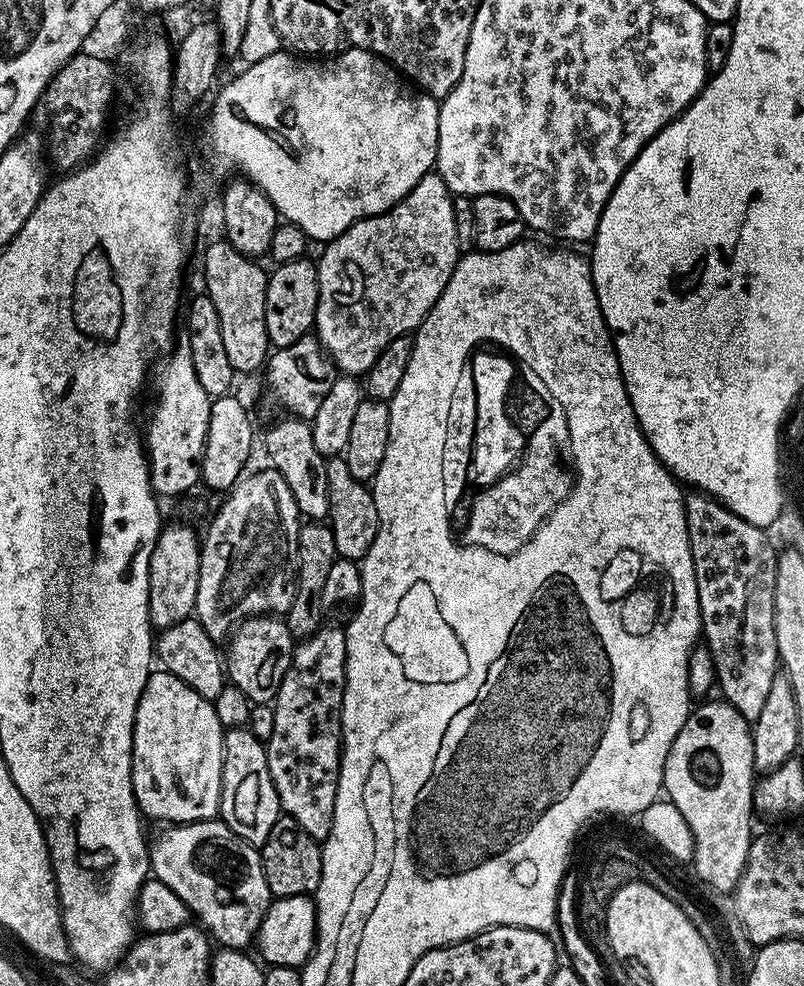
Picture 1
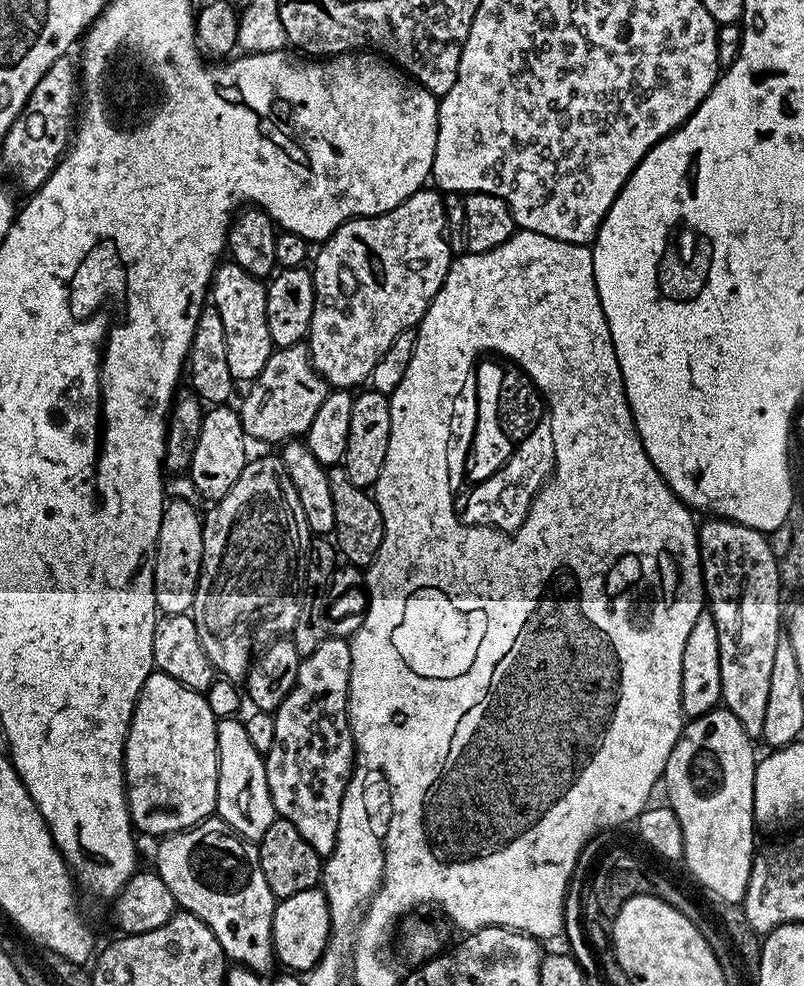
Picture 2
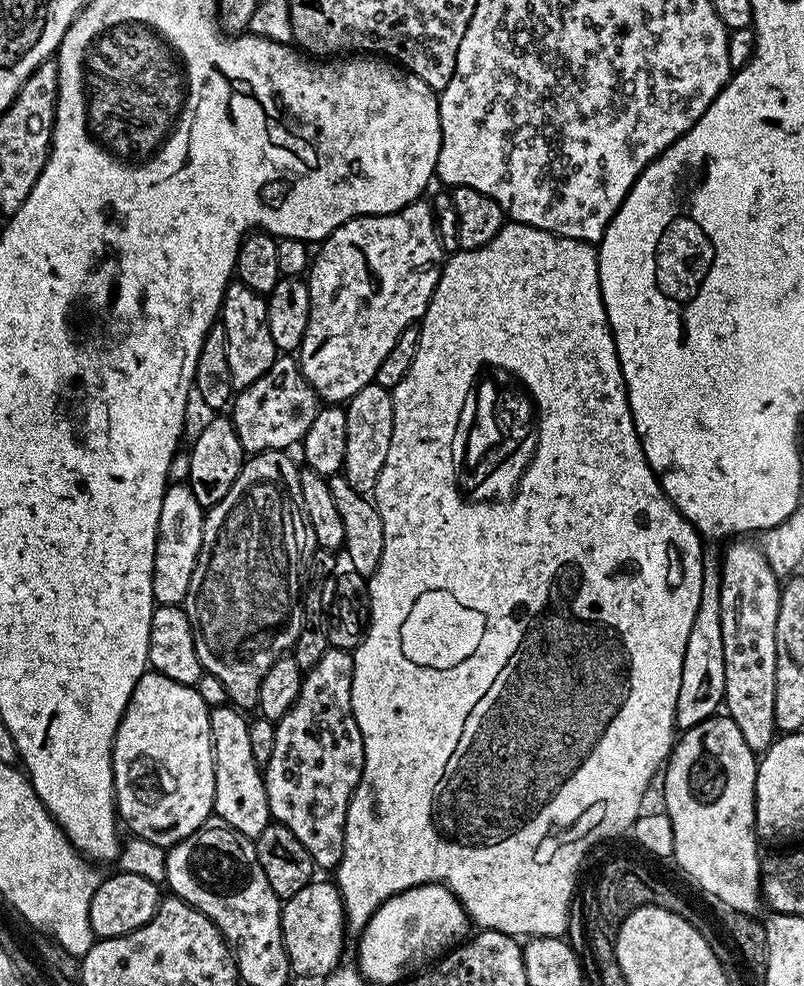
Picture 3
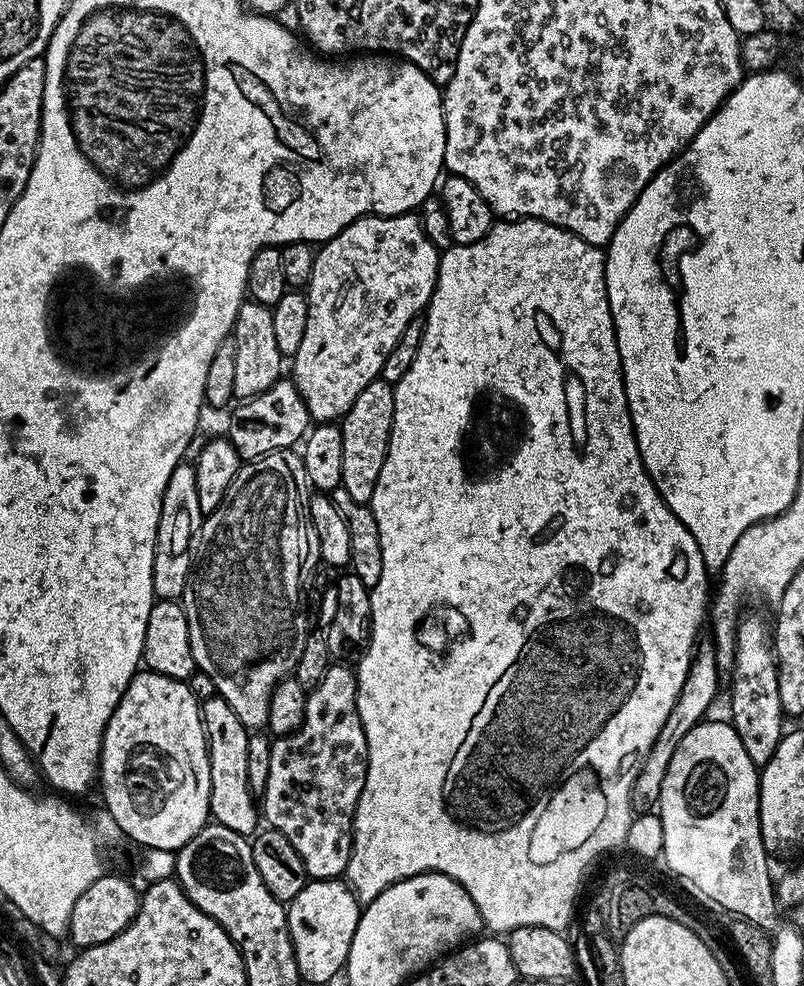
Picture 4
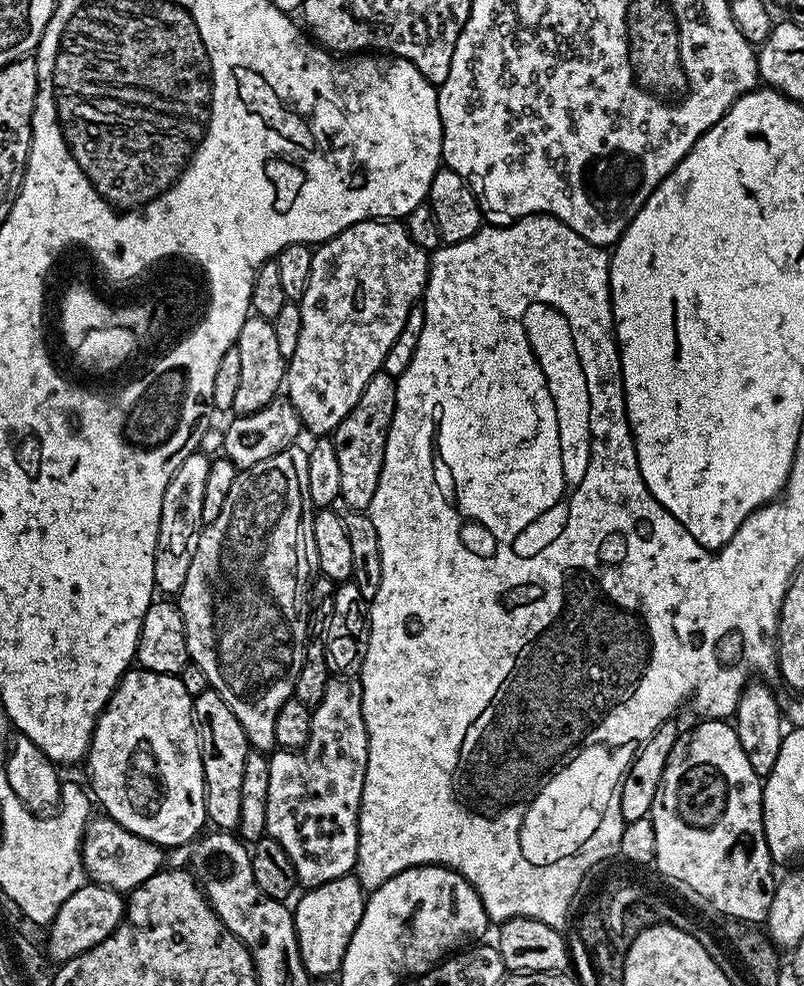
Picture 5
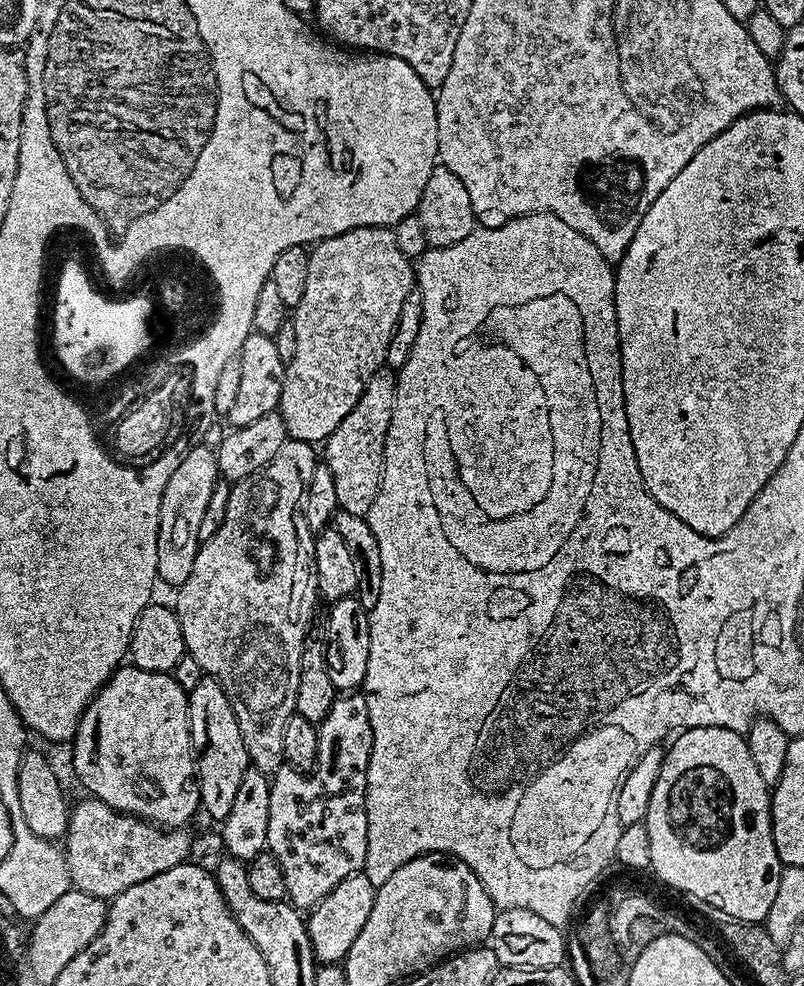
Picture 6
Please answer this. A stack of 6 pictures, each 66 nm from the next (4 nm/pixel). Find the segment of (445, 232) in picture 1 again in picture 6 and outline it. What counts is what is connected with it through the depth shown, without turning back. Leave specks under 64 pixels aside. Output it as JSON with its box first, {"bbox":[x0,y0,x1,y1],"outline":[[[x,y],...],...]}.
{"bbox":[278,227,413,445],"outline":[[[391,227],[355,228],[319,241],[311,249],[310,278],[306,278],[302,302],[298,302],[290,320],[297,334],[297,345],[293,360],[284,370],[278,409],[291,439],[304,440],[310,445],[323,442],[338,422],[354,410],[354,402],[358,402],[370,374],[384,364],[388,343],[396,331],[398,314],[402,314],[402,302],[406,302],[406,294],[413,290],[413,261],[398,250]]]}

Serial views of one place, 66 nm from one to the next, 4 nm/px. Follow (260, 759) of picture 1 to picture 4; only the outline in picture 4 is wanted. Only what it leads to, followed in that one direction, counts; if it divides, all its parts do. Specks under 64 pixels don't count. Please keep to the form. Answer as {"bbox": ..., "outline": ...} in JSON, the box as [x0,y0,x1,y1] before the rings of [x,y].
{"bbox":[200,696,258,837],"outline":[[[211,696],[200,706],[200,717],[204,723],[204,737],[208,739],[210,758],[210,806],[211,819],[217,824],[234,830],[239,836],[251,837],[257,831],[258,804],[254,799],[252,787],[246,778],[246,742],[250,732],[244,723],[230,710],[221,696]]]}

